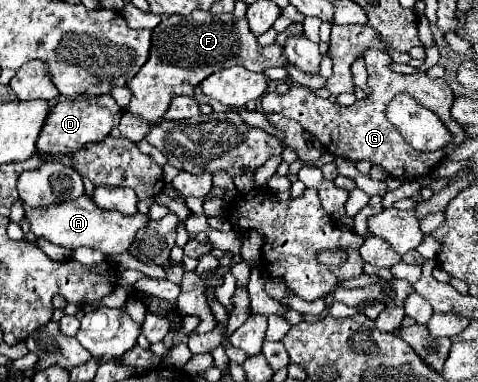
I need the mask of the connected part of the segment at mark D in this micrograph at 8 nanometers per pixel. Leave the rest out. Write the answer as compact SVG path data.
M111 95L87 97L87 99L73 99L73 101L59 101L51 107L41 135L37 139L37 151L41 153L69 153L77 151L85 143L105 139L119 123L123 111Z

